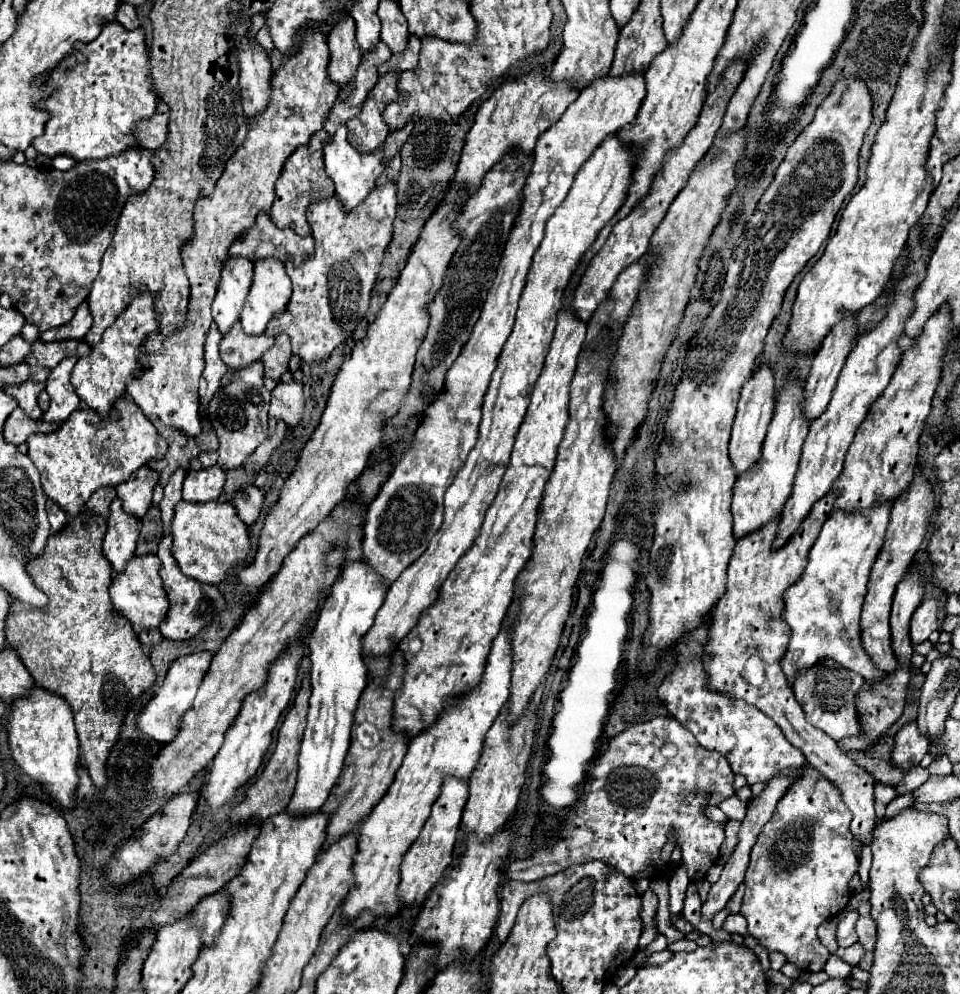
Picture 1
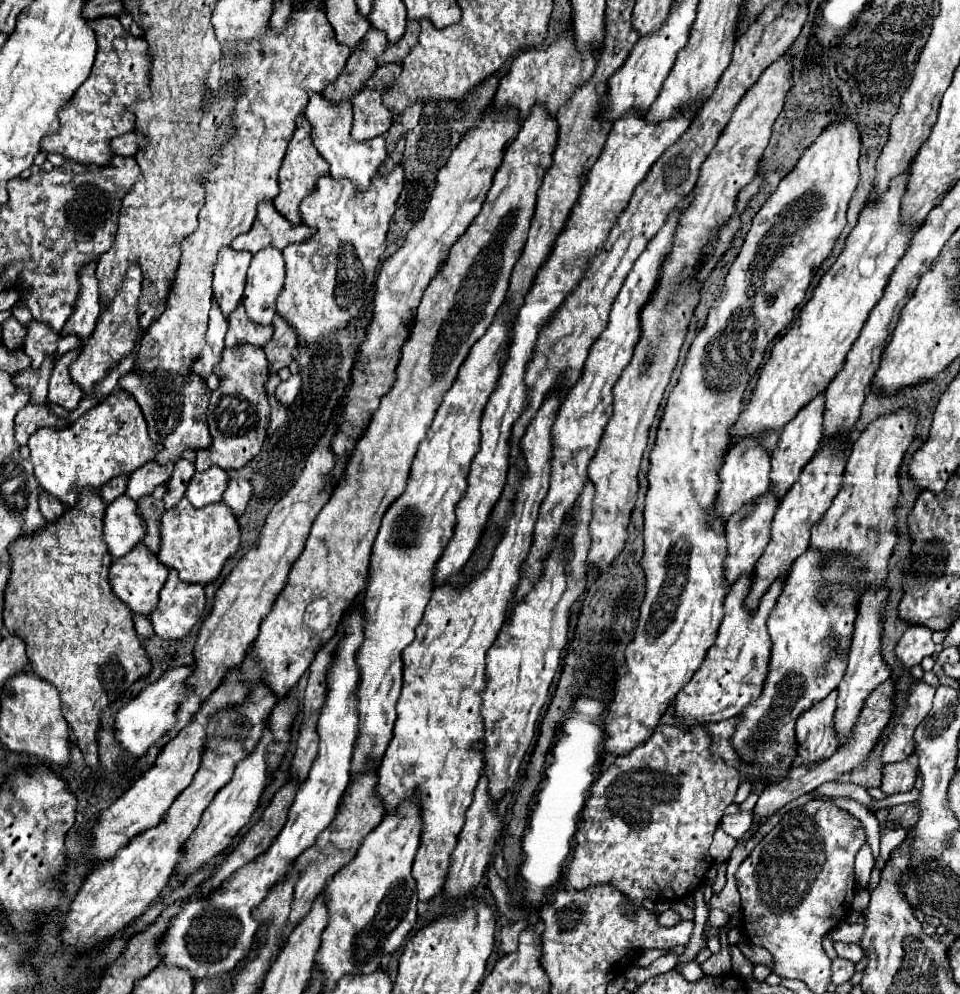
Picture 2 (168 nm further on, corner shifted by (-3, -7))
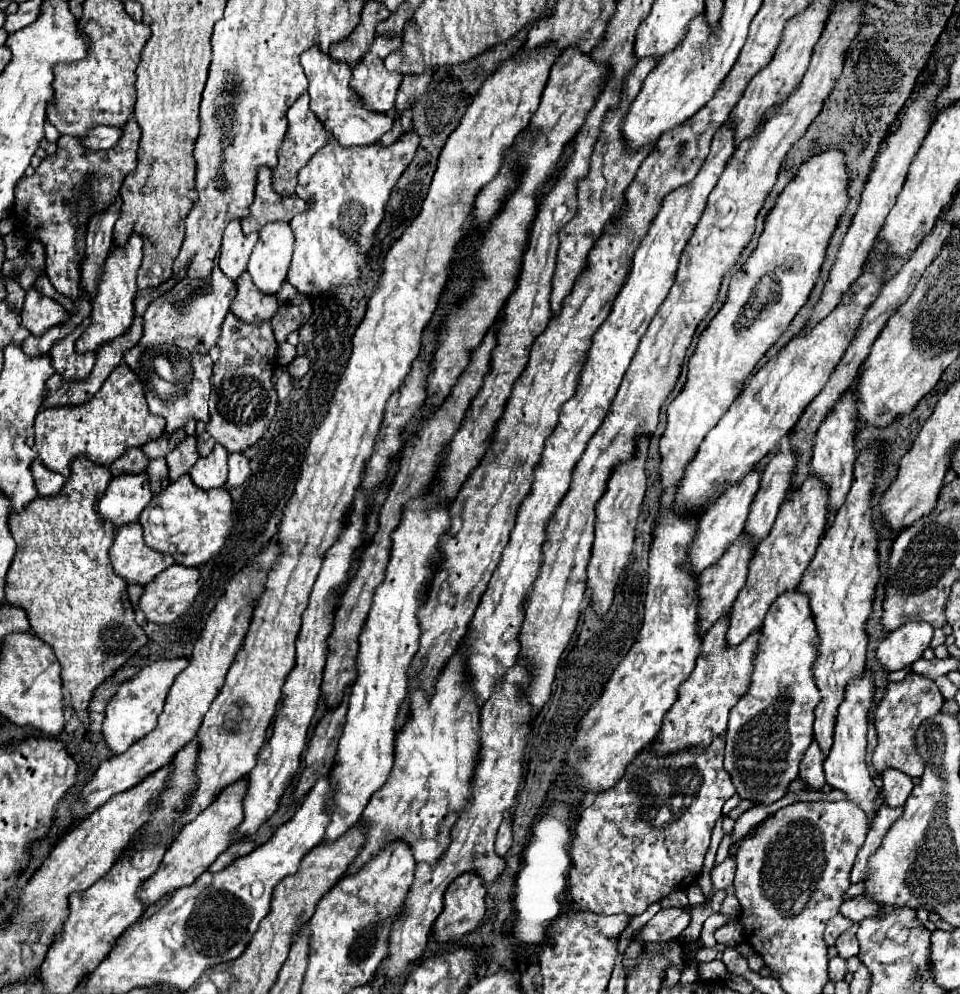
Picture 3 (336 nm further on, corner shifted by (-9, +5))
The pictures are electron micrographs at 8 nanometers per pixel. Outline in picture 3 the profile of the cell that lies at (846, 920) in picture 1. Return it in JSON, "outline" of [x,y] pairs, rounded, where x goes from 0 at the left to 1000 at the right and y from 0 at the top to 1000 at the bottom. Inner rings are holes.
{"outline":[[[894,929],[888,931],[883,937],[879,937],[879,939],[873,943],[871,955],[873,955],[873,961],[875,961],[875,963],[885,965],[885,963],[894,961],[896,951],[894,951],[894,945],[892,945],[892,937],[894,937]]]}

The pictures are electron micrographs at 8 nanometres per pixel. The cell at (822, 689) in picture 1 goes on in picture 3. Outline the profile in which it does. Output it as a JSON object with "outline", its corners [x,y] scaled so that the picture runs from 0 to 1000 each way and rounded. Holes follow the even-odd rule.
{"outline":[[[846,743],[844,752],[842,752],[842,756],[833,768],[833,782],[840,786],[842,794],[852,794],[860,788],[858,786],[858,774],[856,774],[858,762],[860,760],[856,760],[856,754],[852,752],[850,743]]]}

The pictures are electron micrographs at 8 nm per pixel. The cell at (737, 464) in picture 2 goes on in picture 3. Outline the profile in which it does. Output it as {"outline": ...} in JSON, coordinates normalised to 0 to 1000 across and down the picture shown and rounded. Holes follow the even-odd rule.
{"outline":[[[783,472],[781,476],[777,476],[777,480],[773,480],[773,484],[767,484],[765,488],[756,490],[752,500],[746,502],[742,508],[738,508],[738,512],[731,516],[727,536],[723,540],[723,548],[719,548],[719,566],[727,576],[744,568],[752,560],[754,552],[765,544],[765,540],[769,540],[775,534],[781,508],[792,492],[792,482],[794,482],[794,474]]]}

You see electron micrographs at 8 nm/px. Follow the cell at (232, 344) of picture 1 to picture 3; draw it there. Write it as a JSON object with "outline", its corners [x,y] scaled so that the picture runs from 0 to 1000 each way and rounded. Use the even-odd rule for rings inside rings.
{"outline":[[[254,275],[250,283],[246,285],[248,297],[242,303],[242,315],[252,323],[260,327],[269,327],[275,323],[281,323],[285,315],[290,315],[288,297],[275,297],[267,291],[260,277]]]}

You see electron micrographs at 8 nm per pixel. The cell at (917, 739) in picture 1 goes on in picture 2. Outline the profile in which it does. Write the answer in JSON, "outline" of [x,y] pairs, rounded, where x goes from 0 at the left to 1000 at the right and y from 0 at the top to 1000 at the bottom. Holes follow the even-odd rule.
{"outline":[[[950,760],[946,766],[940,766],[938,770],[923,770],[919,774],[919,796],[923,800],[948,796],[952,792],[954,778],[956,778],[954,760]]]}

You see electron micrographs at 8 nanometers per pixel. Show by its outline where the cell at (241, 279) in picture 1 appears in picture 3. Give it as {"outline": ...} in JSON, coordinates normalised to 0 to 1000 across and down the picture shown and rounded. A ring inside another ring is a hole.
{"outline":[[[250,220],[238,224],[229,248],[229,261],[227,261],[227,269],[231,271],[231,275],[235,275],[235,279],[248,283],[248,279],[258,269],[258,261],[267,242],[269,242],[269,234],[254,236],[250,232]]]}

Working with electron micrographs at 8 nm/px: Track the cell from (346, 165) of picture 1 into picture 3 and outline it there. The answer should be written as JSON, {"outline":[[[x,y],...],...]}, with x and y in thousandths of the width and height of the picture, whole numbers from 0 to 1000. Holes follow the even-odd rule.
{"outline":[[[329,47],[321,49],[313,57],[315,69],[323,81],[323,110],[335,122],[338,130],[356,146],[356,148],[371,148],[371,146],[390,146],[396,138],[408,130],[410,120],[402,114],[385,114],[377,108],[373,96],[365,90],[367,69],[360,63],[348,63],[342,55],[333,53]]]}

